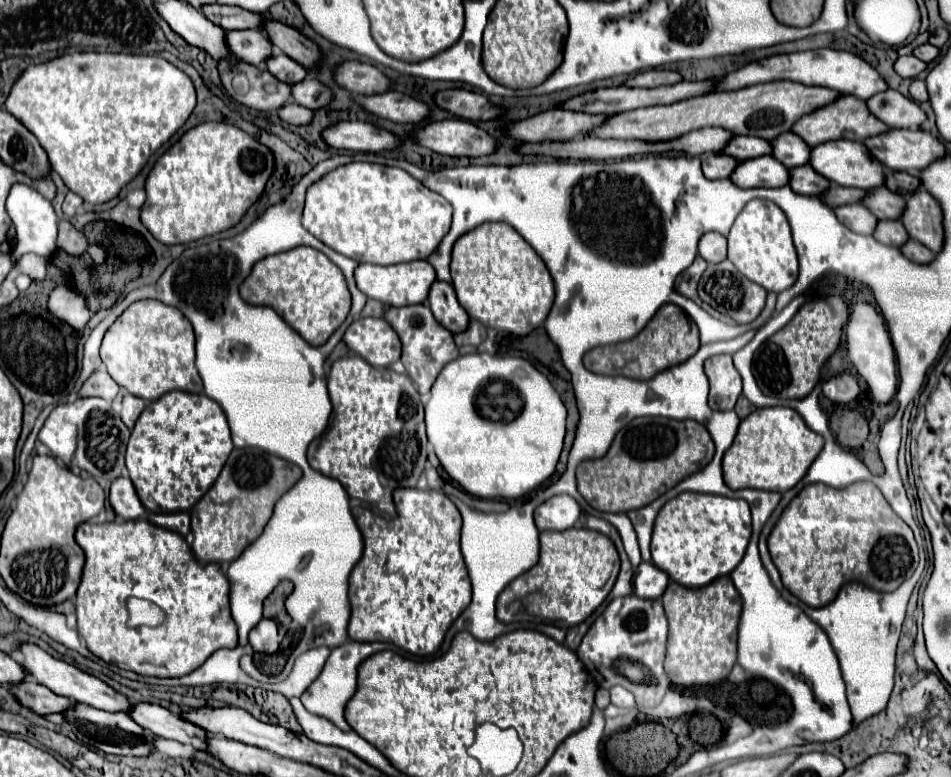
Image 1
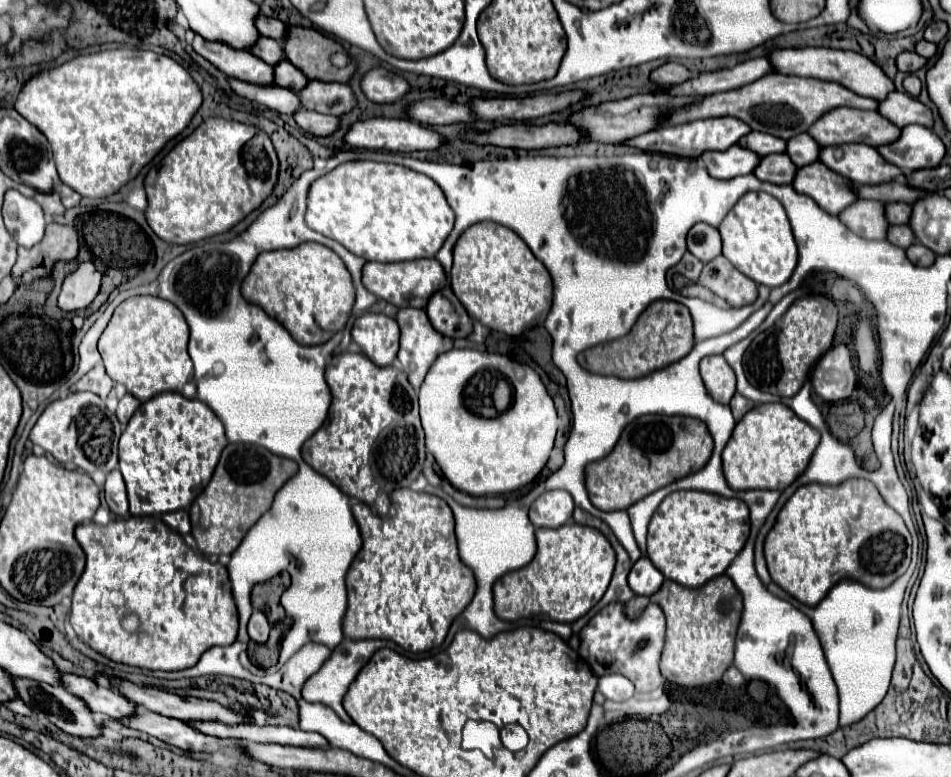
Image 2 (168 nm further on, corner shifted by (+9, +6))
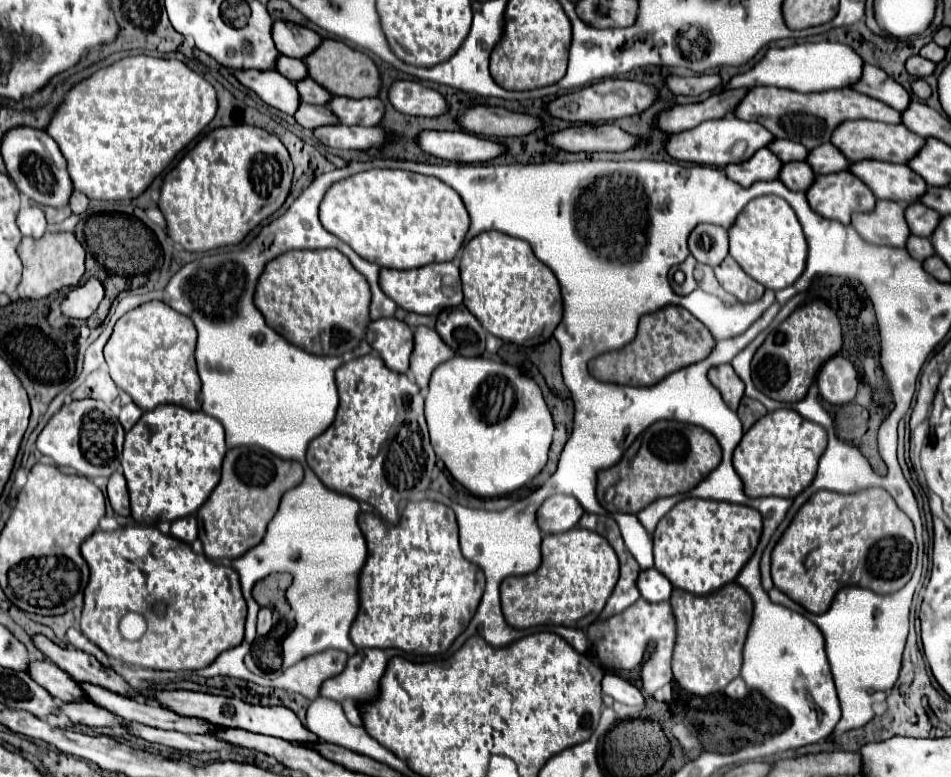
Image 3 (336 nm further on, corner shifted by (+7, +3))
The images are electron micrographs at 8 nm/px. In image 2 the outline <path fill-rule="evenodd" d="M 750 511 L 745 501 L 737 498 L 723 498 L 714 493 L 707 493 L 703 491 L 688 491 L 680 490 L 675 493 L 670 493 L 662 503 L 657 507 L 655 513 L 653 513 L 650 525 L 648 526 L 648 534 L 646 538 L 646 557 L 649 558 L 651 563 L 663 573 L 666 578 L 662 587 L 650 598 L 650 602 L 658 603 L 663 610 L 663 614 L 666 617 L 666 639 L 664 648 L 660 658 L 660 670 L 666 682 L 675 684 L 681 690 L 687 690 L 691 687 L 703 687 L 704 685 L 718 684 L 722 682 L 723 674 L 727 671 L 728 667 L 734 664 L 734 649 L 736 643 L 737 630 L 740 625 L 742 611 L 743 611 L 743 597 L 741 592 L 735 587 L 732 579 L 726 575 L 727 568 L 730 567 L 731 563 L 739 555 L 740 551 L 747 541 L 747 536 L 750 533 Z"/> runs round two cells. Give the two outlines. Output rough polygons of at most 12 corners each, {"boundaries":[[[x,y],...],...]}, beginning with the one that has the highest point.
{"boundaries":[[[670,493],[646,557],[698,588],[726,574],[750,533],[745,501]],[[726,574],[666,579],[660,670],[681,690],[722,682],[744,606]]]}

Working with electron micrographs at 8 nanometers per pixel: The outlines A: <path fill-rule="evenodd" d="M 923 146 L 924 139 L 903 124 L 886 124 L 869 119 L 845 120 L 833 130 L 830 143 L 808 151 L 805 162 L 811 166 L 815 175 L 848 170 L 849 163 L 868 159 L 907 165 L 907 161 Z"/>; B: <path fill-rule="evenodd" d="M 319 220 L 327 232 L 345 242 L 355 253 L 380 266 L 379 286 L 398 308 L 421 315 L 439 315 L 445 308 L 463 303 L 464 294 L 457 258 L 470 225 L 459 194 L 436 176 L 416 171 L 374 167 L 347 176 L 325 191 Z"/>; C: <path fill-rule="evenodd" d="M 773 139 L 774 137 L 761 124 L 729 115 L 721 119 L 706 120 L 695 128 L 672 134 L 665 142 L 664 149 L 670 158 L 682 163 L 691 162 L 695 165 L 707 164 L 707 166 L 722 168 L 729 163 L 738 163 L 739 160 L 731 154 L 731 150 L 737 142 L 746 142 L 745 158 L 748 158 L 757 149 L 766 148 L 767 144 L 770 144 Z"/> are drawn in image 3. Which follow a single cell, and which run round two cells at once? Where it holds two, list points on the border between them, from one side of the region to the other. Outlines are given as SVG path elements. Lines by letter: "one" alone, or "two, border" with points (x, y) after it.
A: two, border (829, 143), (832, 143), (849, 162)
B: two, border (454, 261), (431, 262), (411, 268), (380, 267)
C: one

